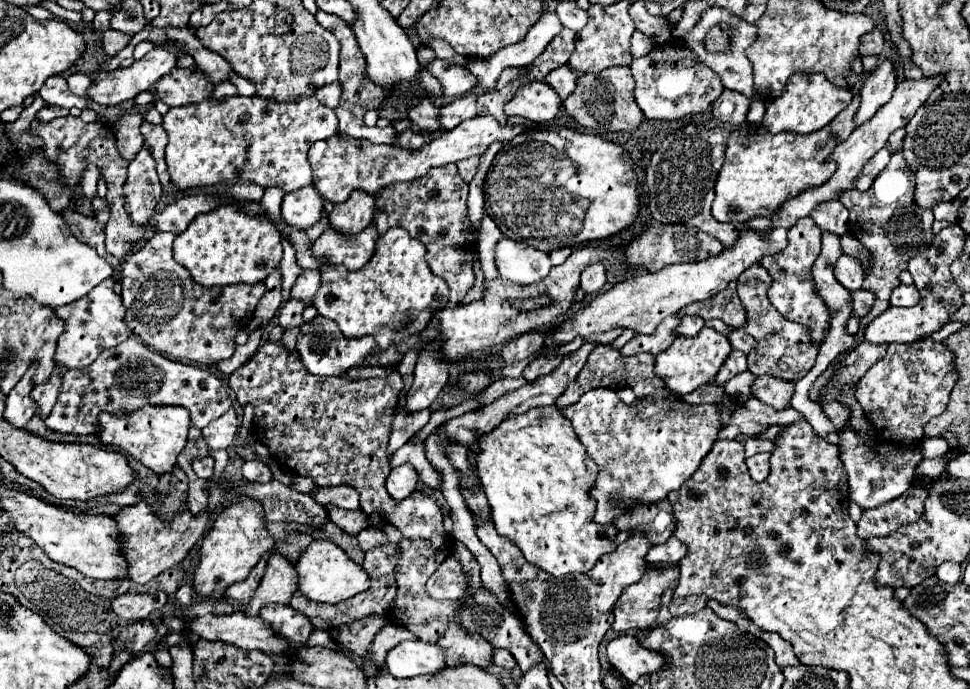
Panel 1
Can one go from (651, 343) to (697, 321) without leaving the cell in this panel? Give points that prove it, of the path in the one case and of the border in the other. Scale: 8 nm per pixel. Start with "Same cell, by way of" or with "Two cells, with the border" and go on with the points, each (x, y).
Two cells, with the border (677, 336), (676, 329), (680, 326), (680, 323), (683, 321), (684, 315)

